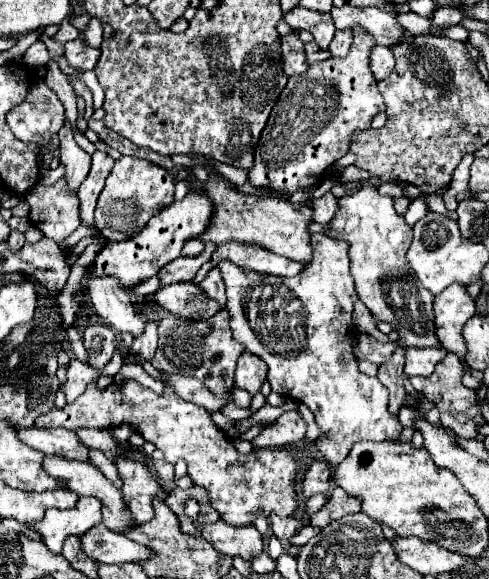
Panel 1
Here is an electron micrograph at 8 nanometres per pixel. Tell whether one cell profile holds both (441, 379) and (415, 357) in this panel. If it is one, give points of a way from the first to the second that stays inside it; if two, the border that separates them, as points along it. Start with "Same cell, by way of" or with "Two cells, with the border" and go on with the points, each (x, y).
Two cells, with the border (410, 377), (431, 376), (435, 372), (435, 369), (438, 368), (439, 363), (449, 353)

